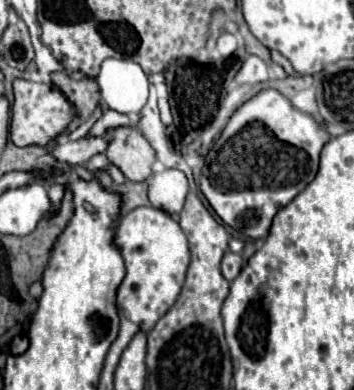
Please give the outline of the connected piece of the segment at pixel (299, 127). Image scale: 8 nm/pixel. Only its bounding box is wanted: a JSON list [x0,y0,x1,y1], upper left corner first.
[201,88,331,238]

